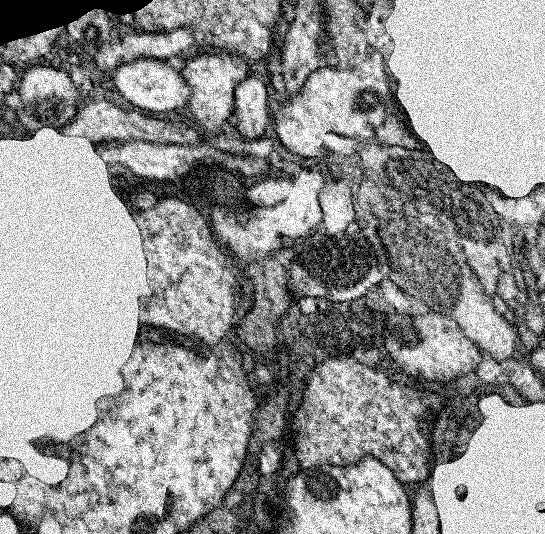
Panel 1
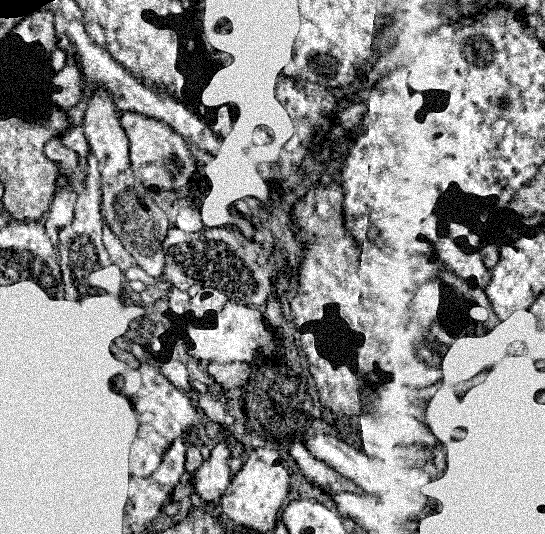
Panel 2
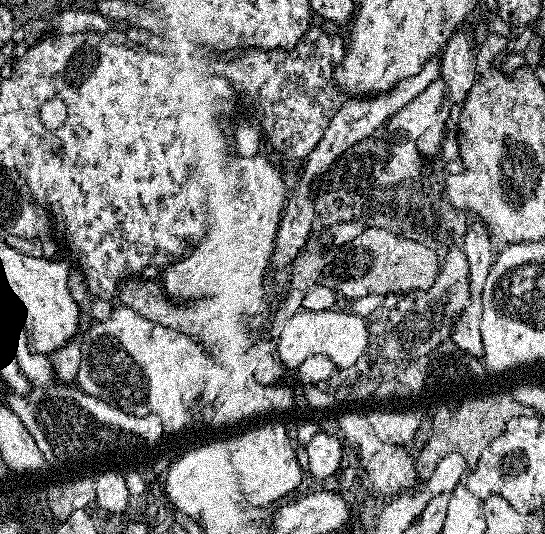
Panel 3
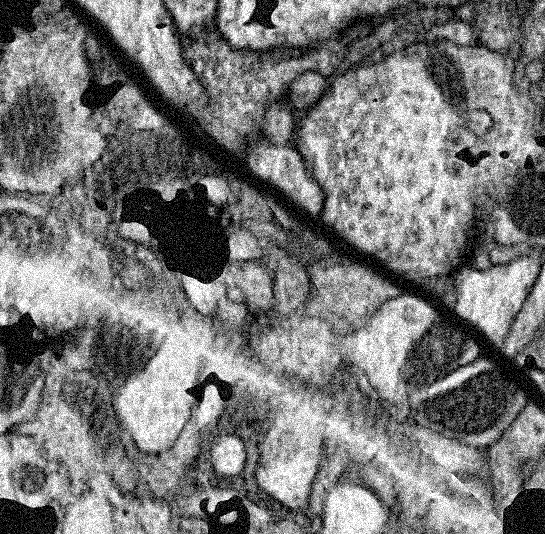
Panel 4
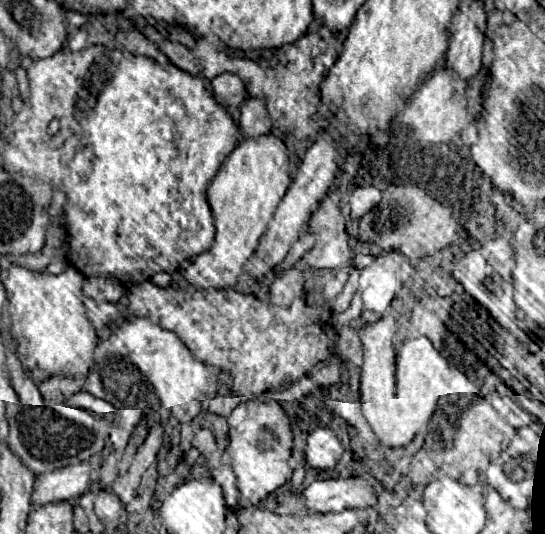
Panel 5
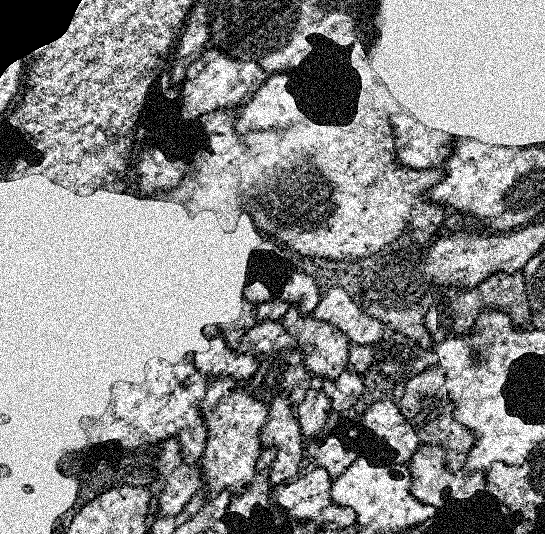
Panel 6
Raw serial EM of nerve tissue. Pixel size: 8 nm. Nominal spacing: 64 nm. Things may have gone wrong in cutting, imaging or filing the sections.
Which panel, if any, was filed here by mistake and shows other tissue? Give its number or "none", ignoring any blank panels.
6

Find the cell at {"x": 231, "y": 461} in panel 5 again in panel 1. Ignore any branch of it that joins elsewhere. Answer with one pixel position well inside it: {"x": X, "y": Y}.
{"x": 212, "y": 78}

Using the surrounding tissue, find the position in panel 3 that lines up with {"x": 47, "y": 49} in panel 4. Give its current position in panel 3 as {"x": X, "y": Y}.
{"x": 500, "y": 85}

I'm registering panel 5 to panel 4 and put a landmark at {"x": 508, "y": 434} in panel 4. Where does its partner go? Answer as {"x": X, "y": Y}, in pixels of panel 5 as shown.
{"x": 14, "y": 465}

